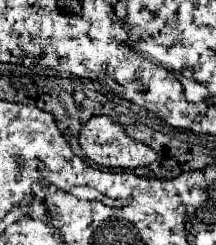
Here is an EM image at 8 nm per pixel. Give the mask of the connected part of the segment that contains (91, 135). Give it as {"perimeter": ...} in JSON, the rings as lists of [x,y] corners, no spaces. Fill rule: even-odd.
{"perimeter":[[[106,115],[92,117],[82,127],[80,137],[78,137],[78,143],[80,143],[80,147],[82,147],[82,151],[84,151],[84,155],[88,159],[92,159],[94,163],[98,163],[102,167],[108,167],[108,169],[136,169],[136,167],[152,165],[156,161],[156,153],[150,147],[146,147],[140,141],[130,139],[124,133],[124,129],[112,117],[106,117]]]}

